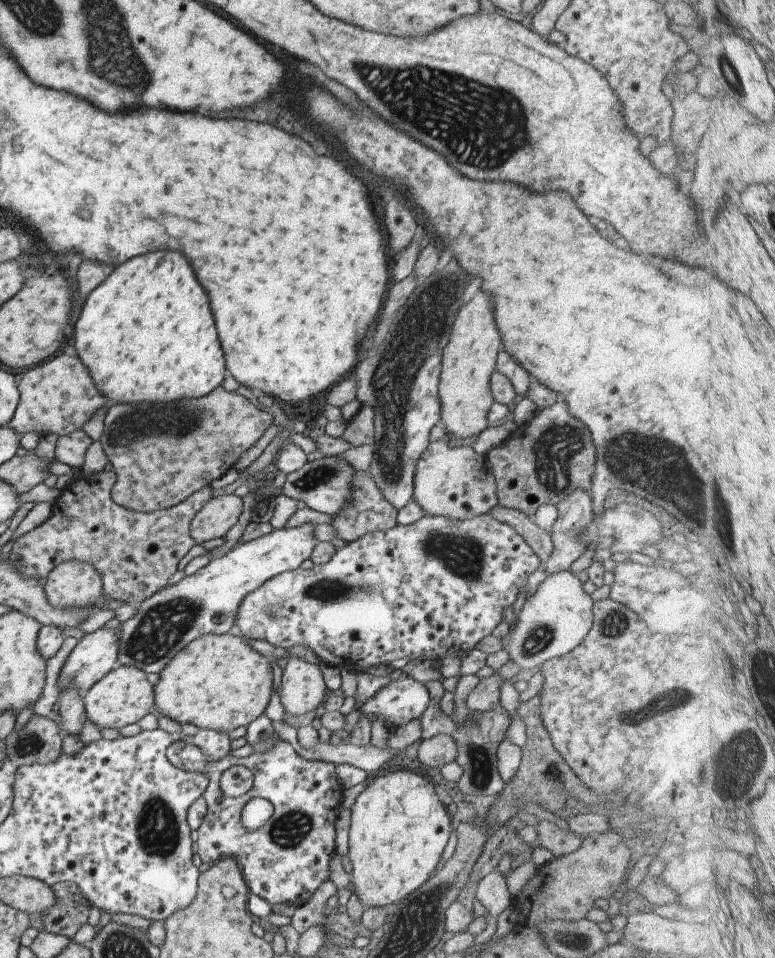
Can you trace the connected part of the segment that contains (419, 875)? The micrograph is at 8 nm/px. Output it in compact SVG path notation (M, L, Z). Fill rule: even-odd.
M387 767L376 778L365 782L364 792L360 792L351 807L348 847L348 856L353 868L350 873L351 883L353 893L365 909L394 905L417 891L433 876L452 834L452 817L430 781L431 779L424 778L422 774L416 774L413 770Z

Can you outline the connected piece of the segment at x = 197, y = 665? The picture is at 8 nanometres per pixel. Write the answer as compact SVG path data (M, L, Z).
M230 633L223 635L211 634L204 635L200 638L192 640L186 648L182 648L180 652L161 670L159 681L153 685L154 687L154 713L162 714L166 717L178 722L179 724L194 724L197 728L204 731L216 731L219 733L228 733L238 726L249 725L253 720L264 714L270 698L272 698L272 688L274 688L274 672L270 665L270 658L266 655L256 652L245 636L233 636Z

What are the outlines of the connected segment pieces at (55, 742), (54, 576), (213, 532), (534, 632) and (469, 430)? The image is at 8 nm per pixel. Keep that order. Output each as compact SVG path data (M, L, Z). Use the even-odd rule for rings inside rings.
M33 715L24 728L16 728L6 738L7 757L22 768L29 764L52 764L62 754L63 735L56 721Z
M88 562L59 564L43 585L48 602L64 612L94 606L103 595L100 574Z
M236 494L212 497L192 519L190 536L199 545L223 537L236 524L241 512L242 499Z
M562 570L546 576L535 593L526 598L515 624L510 622L509 633L502 639L502 650L510 654L510 661L518 668L534 668L547 660L564 656L586 638L593 626L594 601L582 585L569 570Z
M478 290L478 294L457 312L449 329L453 334L450 334L450 340L442 352L442 366L438 372L440 420L444 422L448 435L470 442L490 423L486 416L495 401L490 390L490 376L502 351L502 336L494 324L494 304L490 294Z

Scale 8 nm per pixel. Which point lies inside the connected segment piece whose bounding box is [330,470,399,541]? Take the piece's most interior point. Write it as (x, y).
(368, 511)

